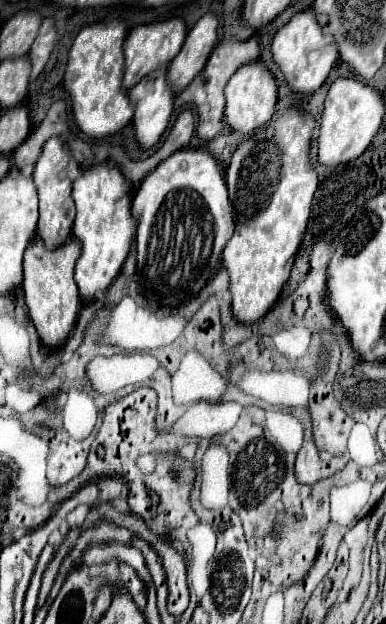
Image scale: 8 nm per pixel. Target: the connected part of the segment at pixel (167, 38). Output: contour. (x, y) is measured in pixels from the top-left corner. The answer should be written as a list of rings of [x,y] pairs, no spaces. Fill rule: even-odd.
[[[169,18],[163,22],[151,22],[151,24],[141,24],[135,26],[123,46],[123,54],[125,54],[125,78],[123,78],[123,88],[131,88],[135,86],[143,76],[147,76],[151,70],[159,68],[159,66],[167,66],[177,52],[183,46],[187,28],[185,22],[181,18]]]

